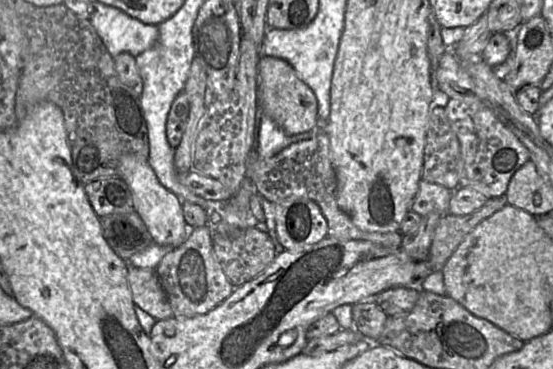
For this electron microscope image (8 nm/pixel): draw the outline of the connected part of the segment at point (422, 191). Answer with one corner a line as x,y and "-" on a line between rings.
421,179
418,192
410,204
410,209
421,217
430,212
448,213
453,191

